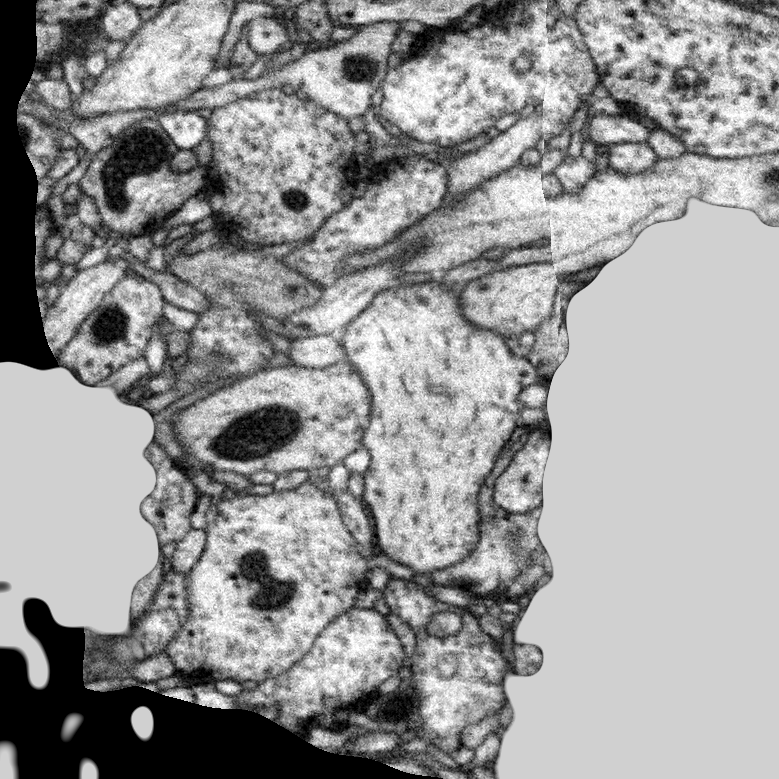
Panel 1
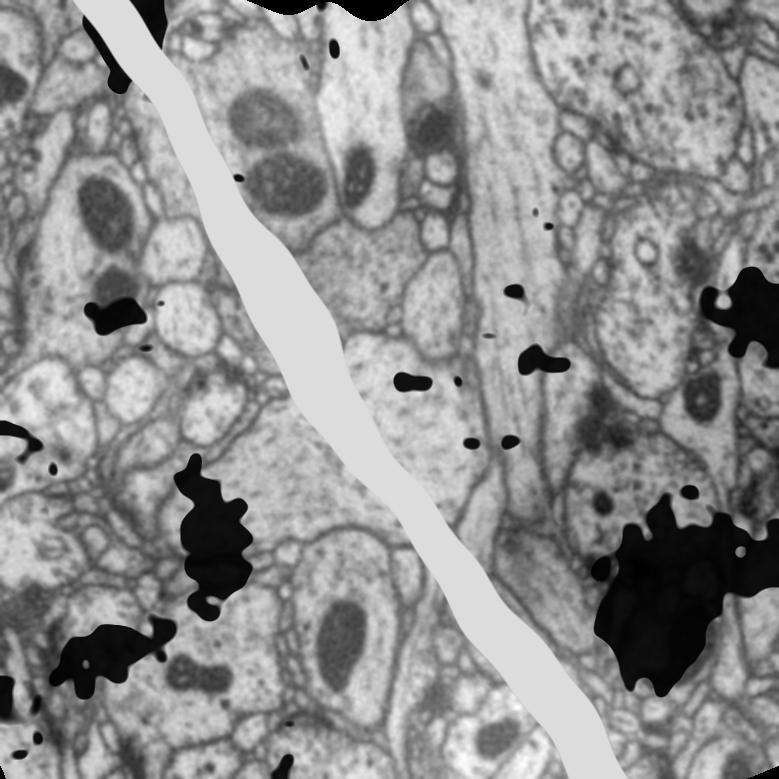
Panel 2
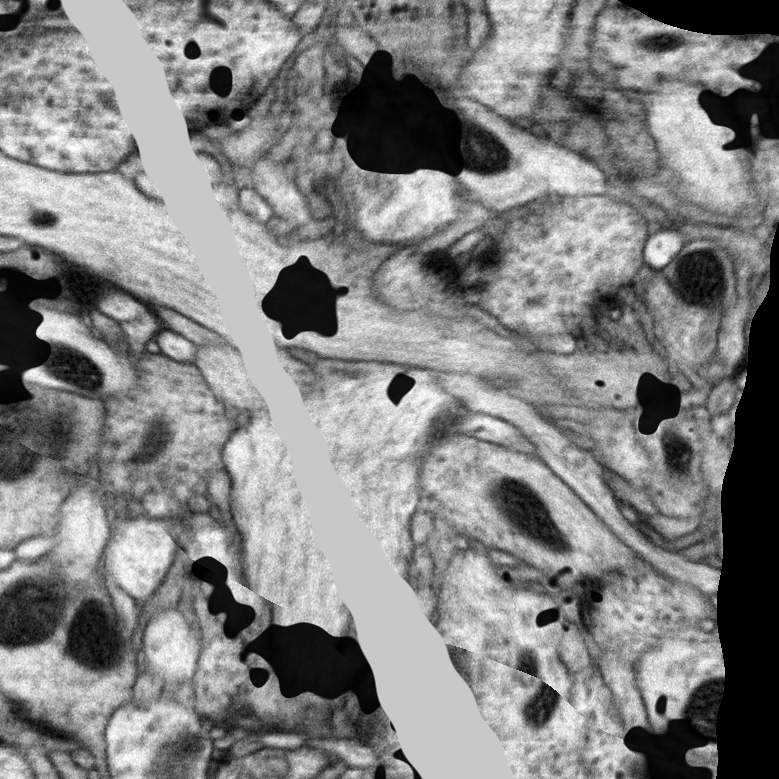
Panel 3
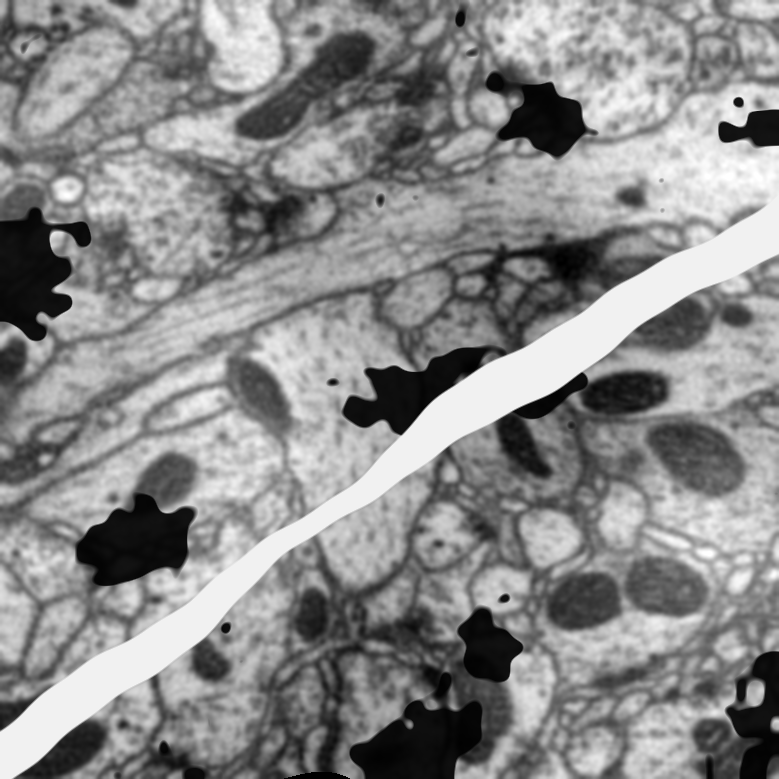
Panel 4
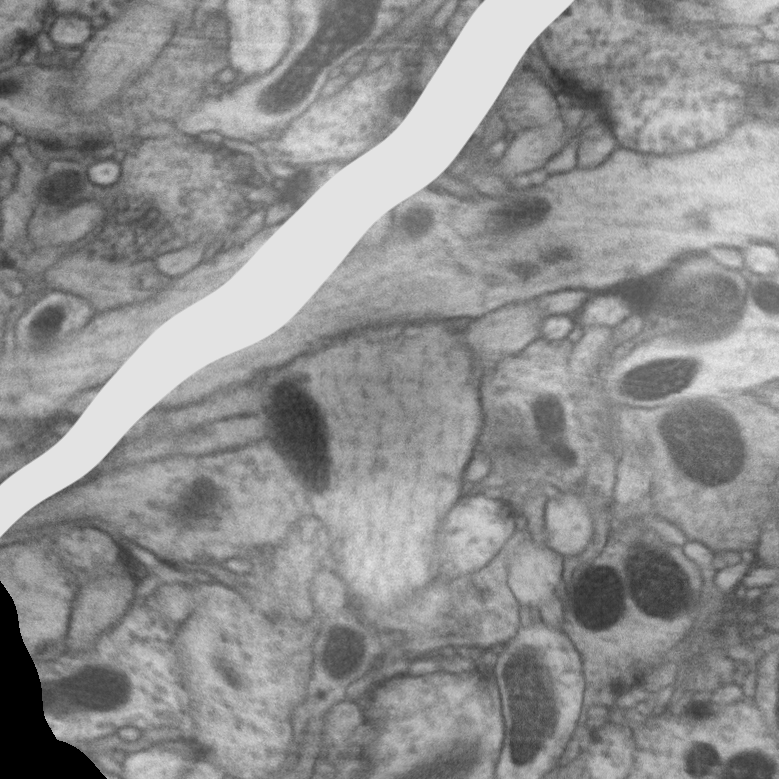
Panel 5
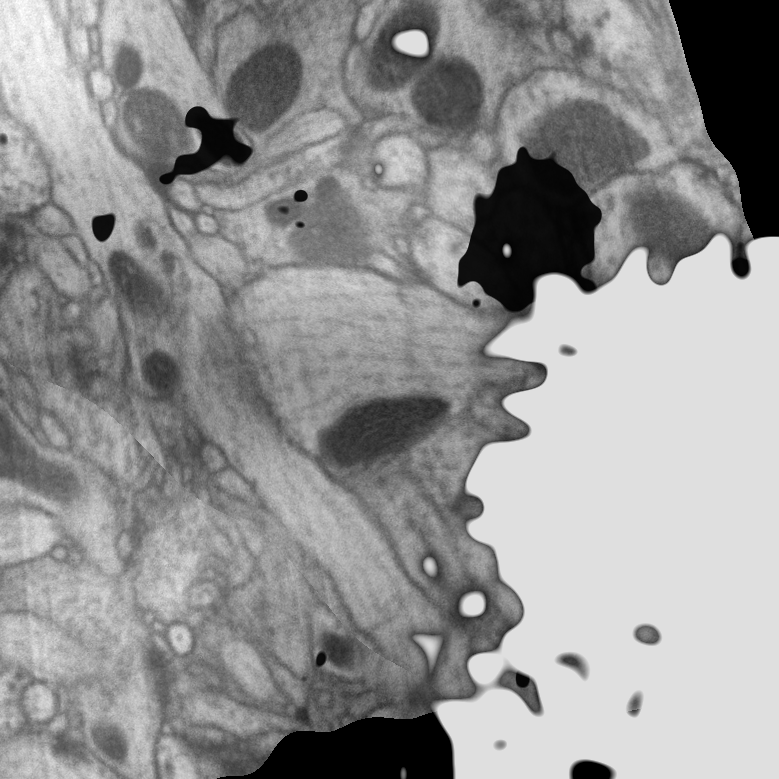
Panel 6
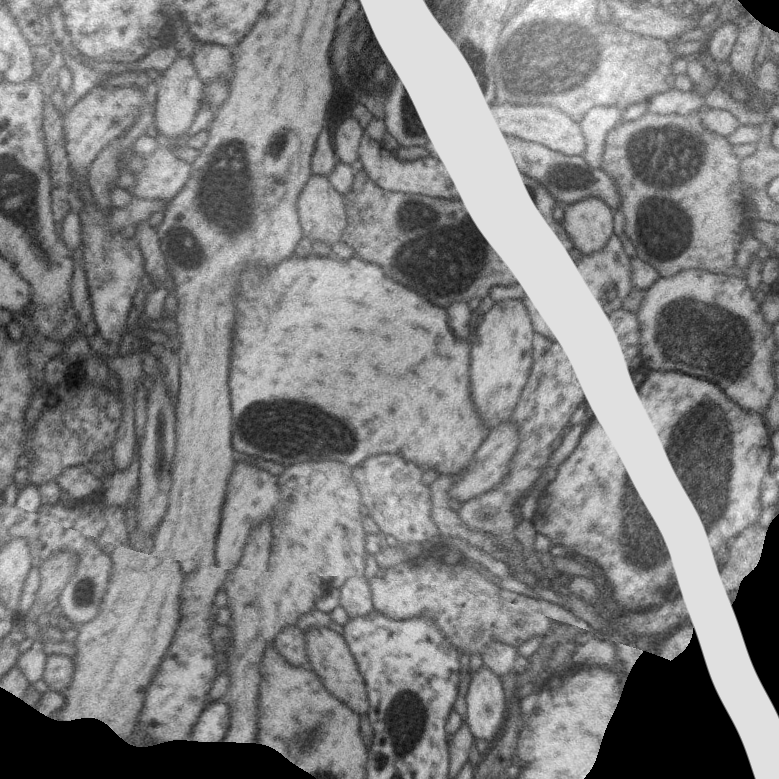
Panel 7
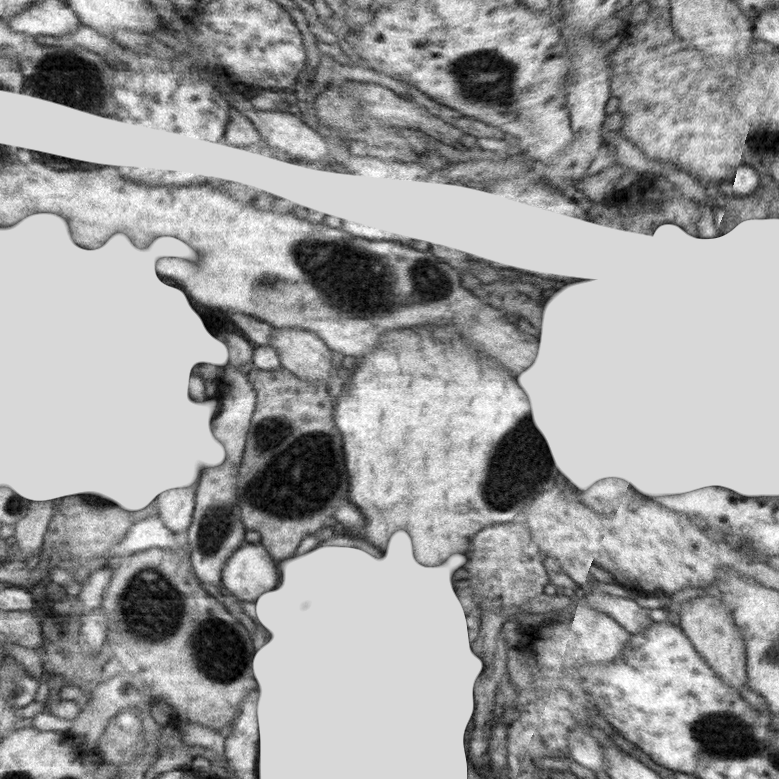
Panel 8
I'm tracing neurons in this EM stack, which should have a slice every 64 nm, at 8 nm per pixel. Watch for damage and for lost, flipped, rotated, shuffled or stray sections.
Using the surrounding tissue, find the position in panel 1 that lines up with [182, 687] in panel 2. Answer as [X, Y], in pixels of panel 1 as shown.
[258, 599]

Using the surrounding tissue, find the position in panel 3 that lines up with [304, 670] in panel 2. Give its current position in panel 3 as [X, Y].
[542, 567]

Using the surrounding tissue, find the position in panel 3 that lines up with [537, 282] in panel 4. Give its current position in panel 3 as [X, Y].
[114, 319]

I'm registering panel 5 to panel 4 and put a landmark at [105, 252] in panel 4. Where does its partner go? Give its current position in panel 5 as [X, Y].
[138, 229]

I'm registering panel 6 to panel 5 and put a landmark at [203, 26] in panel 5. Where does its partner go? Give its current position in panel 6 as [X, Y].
[13, 587]

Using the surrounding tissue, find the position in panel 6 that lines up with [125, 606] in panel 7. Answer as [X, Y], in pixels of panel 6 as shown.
[408, 655]

